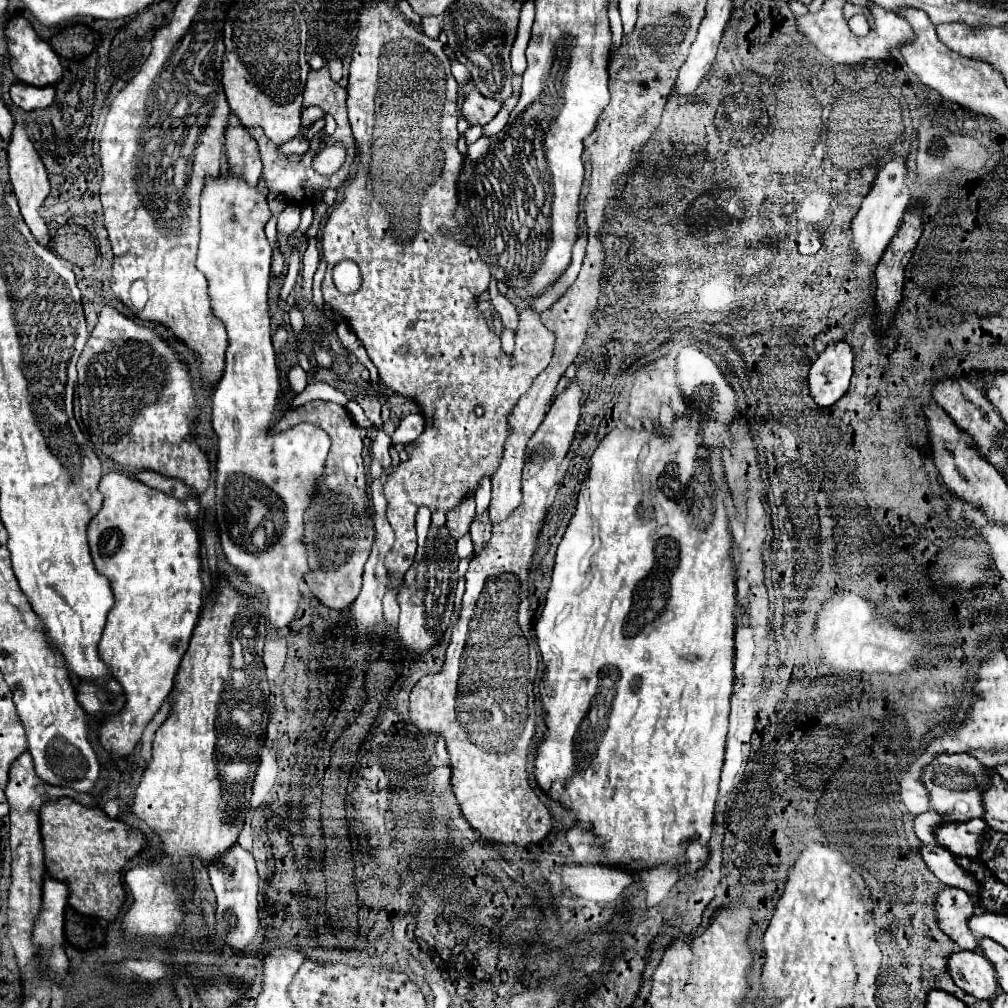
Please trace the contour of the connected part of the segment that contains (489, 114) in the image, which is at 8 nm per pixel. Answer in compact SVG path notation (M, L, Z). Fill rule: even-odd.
M473 82L465 84L459 88L465 94L465 104L463 104L463 116L471 122L471 124L487 124L489 120L493 120L497 116L497 112L503 108L503 102L493 100L493 98L485 98L481 96Z

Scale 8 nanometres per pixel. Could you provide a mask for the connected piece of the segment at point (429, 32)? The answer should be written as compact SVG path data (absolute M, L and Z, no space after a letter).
M424 17L421 19L421 27L425 35L438 39L442 31L441 17Z

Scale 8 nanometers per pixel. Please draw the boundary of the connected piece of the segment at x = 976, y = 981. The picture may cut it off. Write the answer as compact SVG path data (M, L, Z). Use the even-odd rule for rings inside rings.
M957 952L949 958L949 974L955 984L979 1000L993 1000L999 984L991 962L979 952Z

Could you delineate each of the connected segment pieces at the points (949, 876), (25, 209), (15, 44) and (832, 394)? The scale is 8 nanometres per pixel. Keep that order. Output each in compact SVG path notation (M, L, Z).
M923 844L921 856L925 858L925 864L929 866L929 870L933 870L933 874L947 886L961 888L971 896L979 894L979 882L955 862L955 856L947 848Z
M15 114L15 128L13 128L13 134L11 134L11 142L9 142L9 148L7 148L7 160L9 160L9 180L11 180L13 192L17 196L21 214L23 214L25 222L31 226L33 236L43 246L47 246L49 244L49 234L47 234L47 226L45 226L43 218L39 216L39 208L41 208L43 200L49 194L49 178L47 178L47 170L45 170L45 166L41 162L41 156L37 154L33 142L27 136L25 124L23 124L23 120L17 114Z
M21 16L11 18L5 34L9 38L9 64L19 82L25 82L29 86L53 86L63 78L63 66L59 62L59 56L53 52L53 48L45 40L41 40L33 32L31 24L25 18Z
M849 342L829 344L809 370L809 390L819 406L833 406L849 388L853 376L853 346Z

